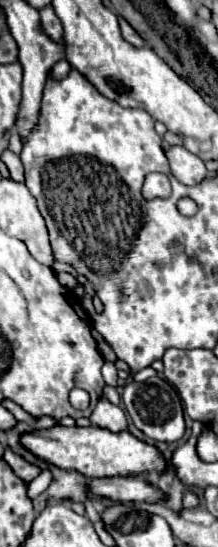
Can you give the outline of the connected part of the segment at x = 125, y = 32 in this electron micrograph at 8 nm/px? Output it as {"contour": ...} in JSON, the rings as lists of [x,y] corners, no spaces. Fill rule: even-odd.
{"contour":[[[118,18],[120,20],[120,30],[122,30],[122,36],[124,36],[124,40],[126,42],[130,42],[132,46],[136,46],[136,48],[144,48],[146,46],[146,42],[142,40],[142,36],[124,20],[124,18]]]}

